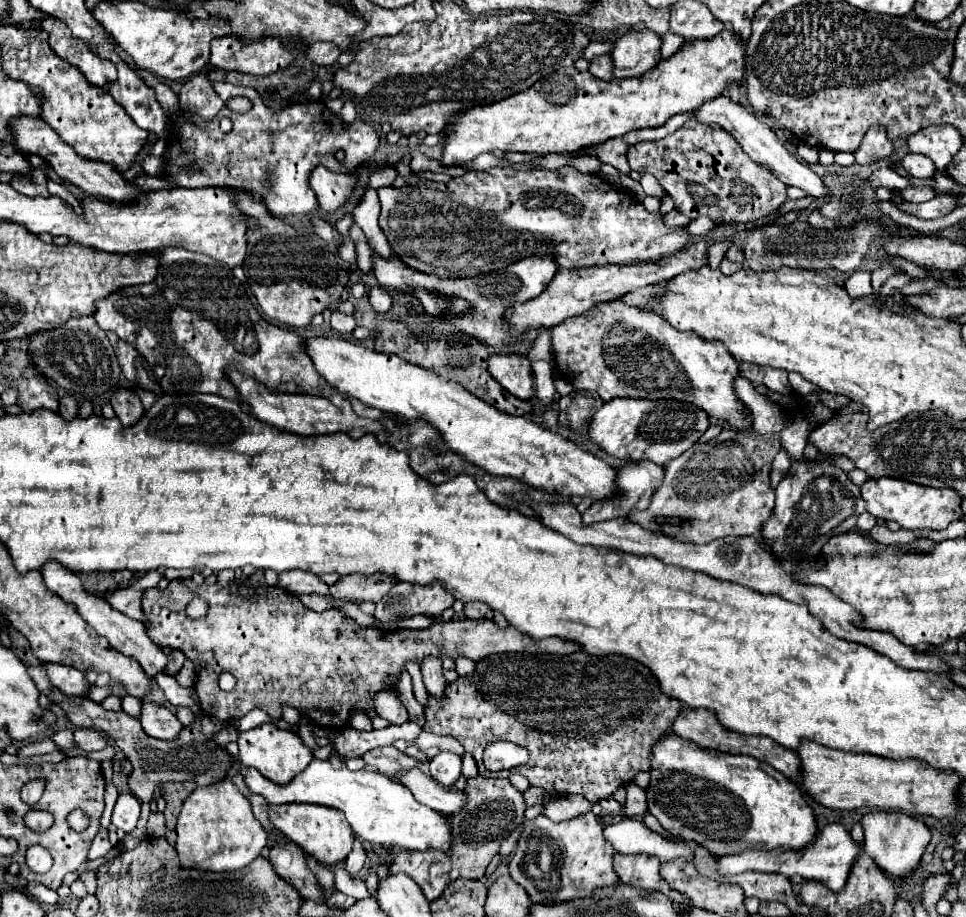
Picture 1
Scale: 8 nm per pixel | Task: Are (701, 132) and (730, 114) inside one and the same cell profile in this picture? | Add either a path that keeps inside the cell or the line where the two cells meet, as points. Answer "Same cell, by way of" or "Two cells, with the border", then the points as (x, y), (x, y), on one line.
Two cells, with the border (696, 119), (710, 124), (722, 125), (723, 129), (731, 133), (737, 140), (737, 143), (739, 143), (740, 148), (743, 148), (743, 151), (756, 163)

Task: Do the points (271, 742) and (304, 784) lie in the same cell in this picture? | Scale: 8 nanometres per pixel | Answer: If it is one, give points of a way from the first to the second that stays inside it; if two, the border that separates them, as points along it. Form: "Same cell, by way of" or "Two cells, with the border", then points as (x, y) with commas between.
Two cells, with the border (238, 756), (243, 765), (258, 769), (268, 780), (274, 781), (277, 785), (288, 785), (314, 759)

